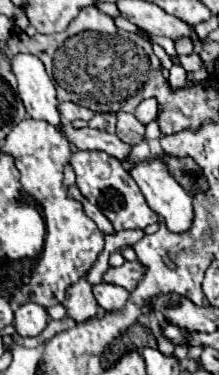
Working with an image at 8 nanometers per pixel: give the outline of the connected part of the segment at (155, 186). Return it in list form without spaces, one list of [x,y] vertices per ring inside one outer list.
[[[148,158],[142,162],[134,162],[134,166],[130,168],[130,176],[134,178],[134,182],[138,184],[138,188],[142,190],[148,206],[166,222],[168,230],[172,232],[186,232],[192,224],[192,198],[186,194],[186,190],[170,176],[168,166],[156,158]]]

